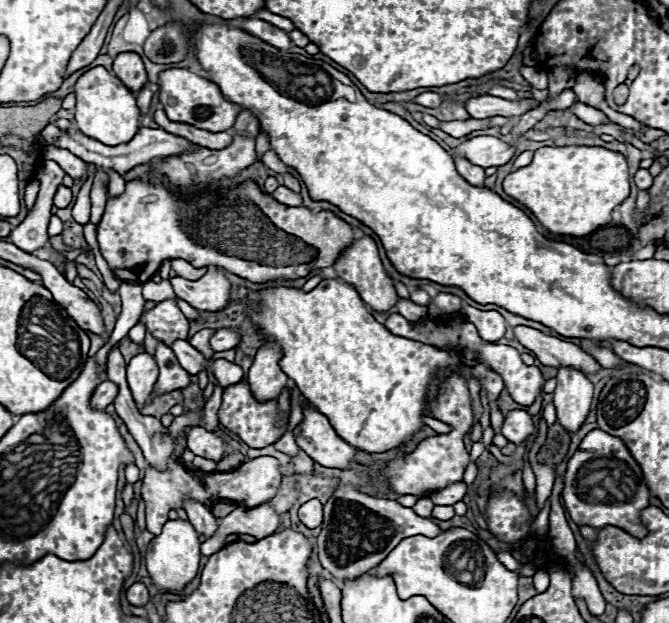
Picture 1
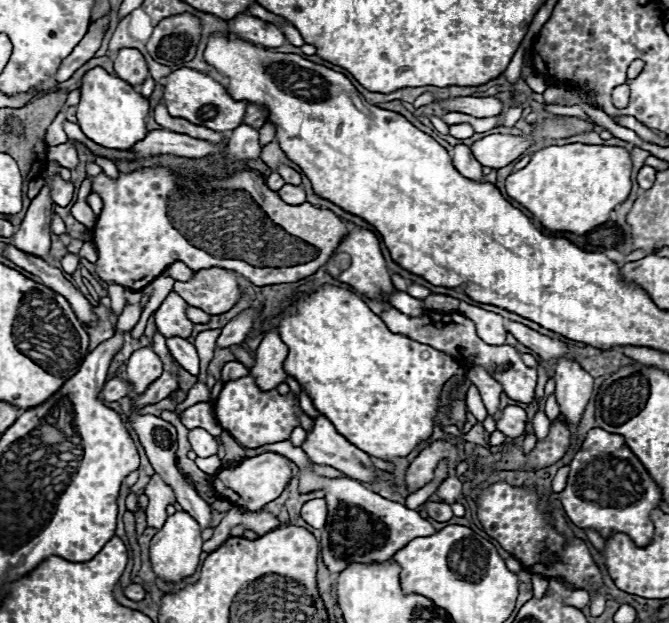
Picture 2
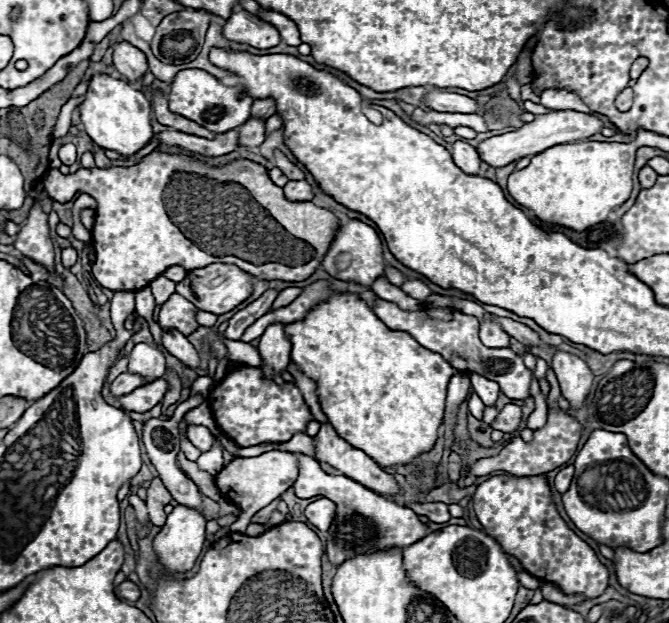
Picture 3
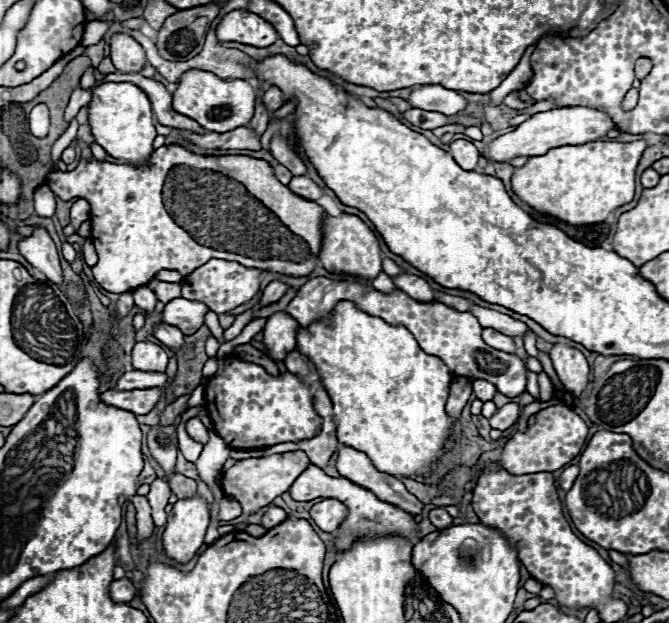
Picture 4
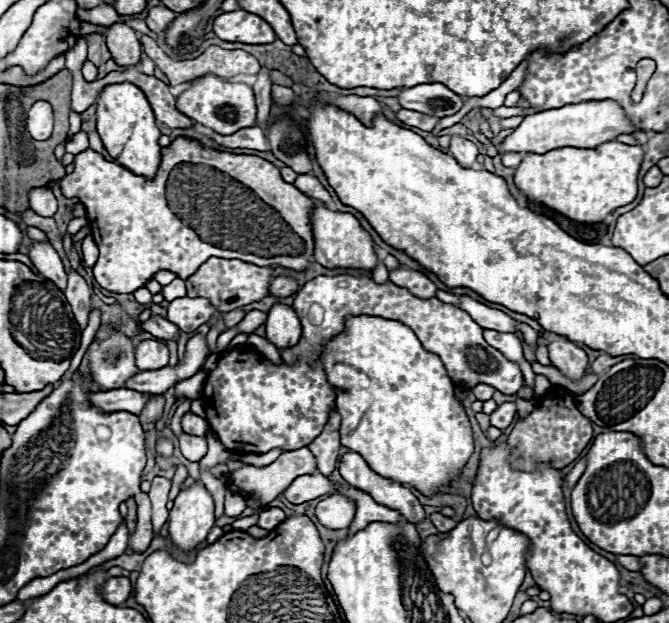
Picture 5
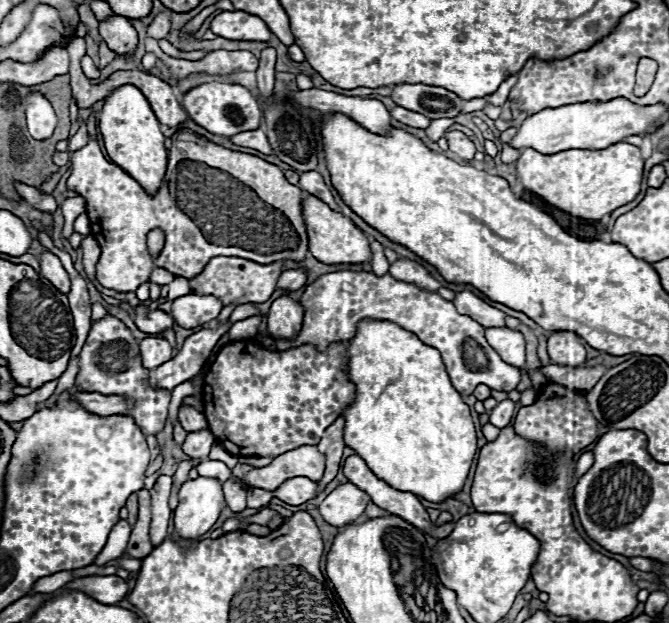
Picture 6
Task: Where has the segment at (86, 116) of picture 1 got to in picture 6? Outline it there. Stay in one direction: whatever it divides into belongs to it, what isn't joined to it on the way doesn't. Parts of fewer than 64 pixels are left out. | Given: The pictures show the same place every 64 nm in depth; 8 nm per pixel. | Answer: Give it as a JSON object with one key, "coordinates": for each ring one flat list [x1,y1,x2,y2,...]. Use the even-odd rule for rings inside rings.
{"coordinates":[[132,84,120,86,106,98,98,124,112,162,124,168,124,172,128,172,134,180,138,180,148,194,158,192,168,168,168,150,164,146,166,136,160,132,160,122,156,120,144,94]]}

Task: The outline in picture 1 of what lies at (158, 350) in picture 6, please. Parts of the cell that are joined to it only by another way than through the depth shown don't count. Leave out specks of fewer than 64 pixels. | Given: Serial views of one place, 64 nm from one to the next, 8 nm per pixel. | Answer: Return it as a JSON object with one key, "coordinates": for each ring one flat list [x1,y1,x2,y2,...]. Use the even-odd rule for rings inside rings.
{"coordinates":[[140,352,128,362,128,384,138,408,144,408,150,402,150,392,156,378,158,378,158,364,152,354]]}

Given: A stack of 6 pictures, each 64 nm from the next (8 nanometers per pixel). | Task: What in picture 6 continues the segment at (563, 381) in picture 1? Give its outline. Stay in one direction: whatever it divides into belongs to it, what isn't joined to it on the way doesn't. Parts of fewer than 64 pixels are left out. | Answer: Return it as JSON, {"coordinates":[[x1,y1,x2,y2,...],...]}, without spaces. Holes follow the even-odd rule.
{"coordinates":[[568,330,550,334,548,354,554,364,566,364,566,366,582,366,586,360,586,350,580,342,580,336]]}

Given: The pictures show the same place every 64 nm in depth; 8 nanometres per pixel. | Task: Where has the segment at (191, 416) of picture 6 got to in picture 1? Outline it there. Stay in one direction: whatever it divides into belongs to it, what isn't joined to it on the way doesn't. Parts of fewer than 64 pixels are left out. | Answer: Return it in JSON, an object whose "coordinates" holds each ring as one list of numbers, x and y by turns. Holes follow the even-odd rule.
{"coordinates":[[196,426,188,432,188,450,192,450,198,456,220,462,224,456,224,450,226,450,226,442,218,434,208,432,202,426]]}

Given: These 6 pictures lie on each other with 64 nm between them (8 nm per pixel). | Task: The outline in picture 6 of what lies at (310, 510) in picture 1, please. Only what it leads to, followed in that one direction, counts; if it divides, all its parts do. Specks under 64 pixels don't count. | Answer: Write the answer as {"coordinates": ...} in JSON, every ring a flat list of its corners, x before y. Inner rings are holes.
{"coordinates":[[346,482,332,490,326,500,318,506,318,510,328,524,340,528,360,518,364,514,364,508,368,506,368,500,370,496,364,490,356,488,356,484,352,482]]}

